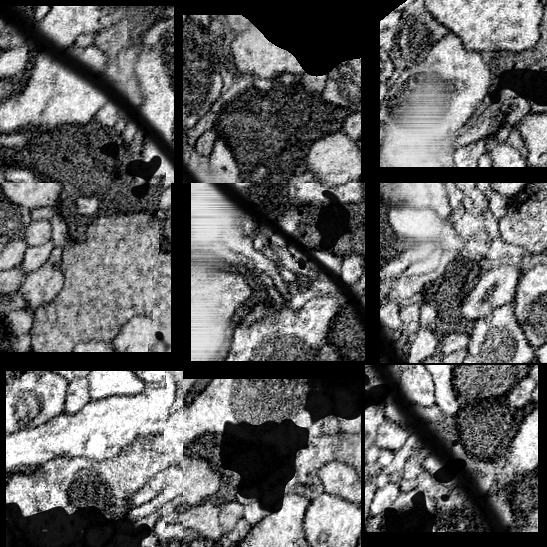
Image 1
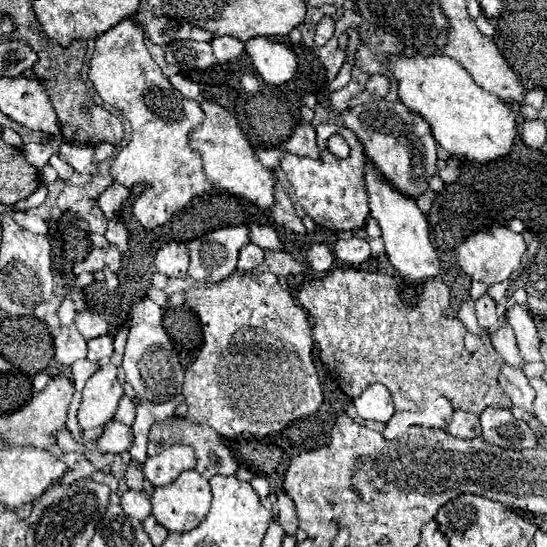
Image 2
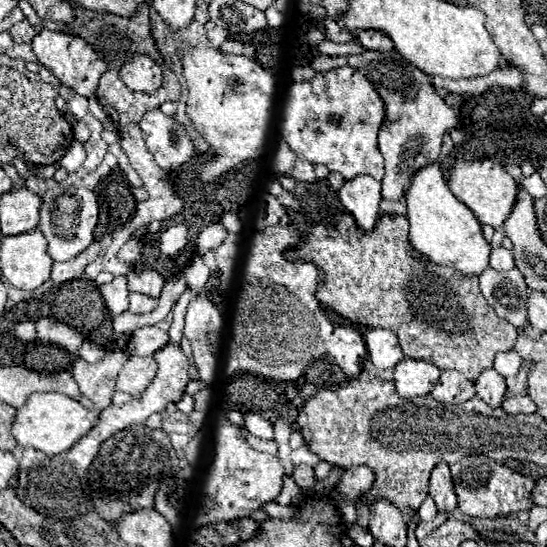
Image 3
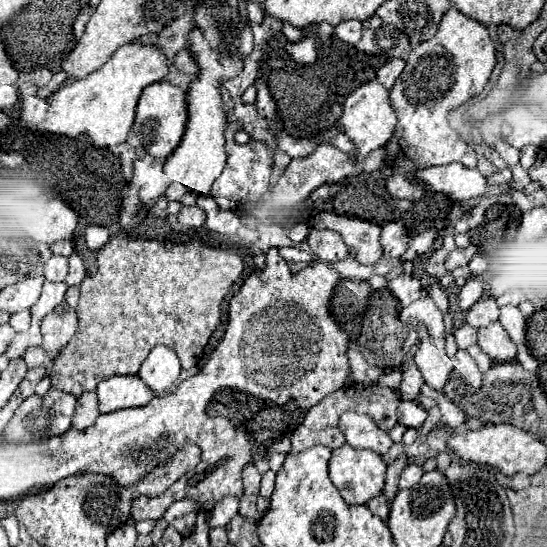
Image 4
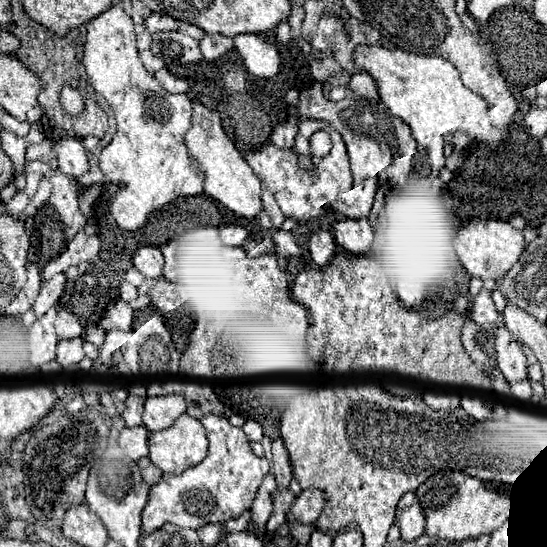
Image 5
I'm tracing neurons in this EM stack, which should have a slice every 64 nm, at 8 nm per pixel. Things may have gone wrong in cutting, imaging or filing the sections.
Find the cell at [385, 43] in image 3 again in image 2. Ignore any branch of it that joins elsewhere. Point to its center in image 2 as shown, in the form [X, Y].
[380, 86]

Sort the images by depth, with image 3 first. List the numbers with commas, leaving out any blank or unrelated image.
3, 5, 2, 4, 1

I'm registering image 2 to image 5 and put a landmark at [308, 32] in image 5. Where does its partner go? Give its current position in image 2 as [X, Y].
[322, 36]

